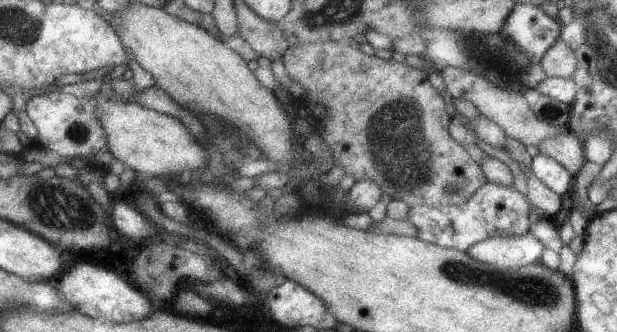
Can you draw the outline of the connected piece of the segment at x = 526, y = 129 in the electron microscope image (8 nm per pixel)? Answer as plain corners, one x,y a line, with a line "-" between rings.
446,67
441,70
440,74
450,96
460,98
460,100
468,100
477,108
480,115
495,122
506,136
518,140
523,145
536,146
546,137
550,138
558,133
570,133
567,126
553,127
537,119
524,99
524,95
514,91
505,91
501,86
492,85
479,74
454,67

